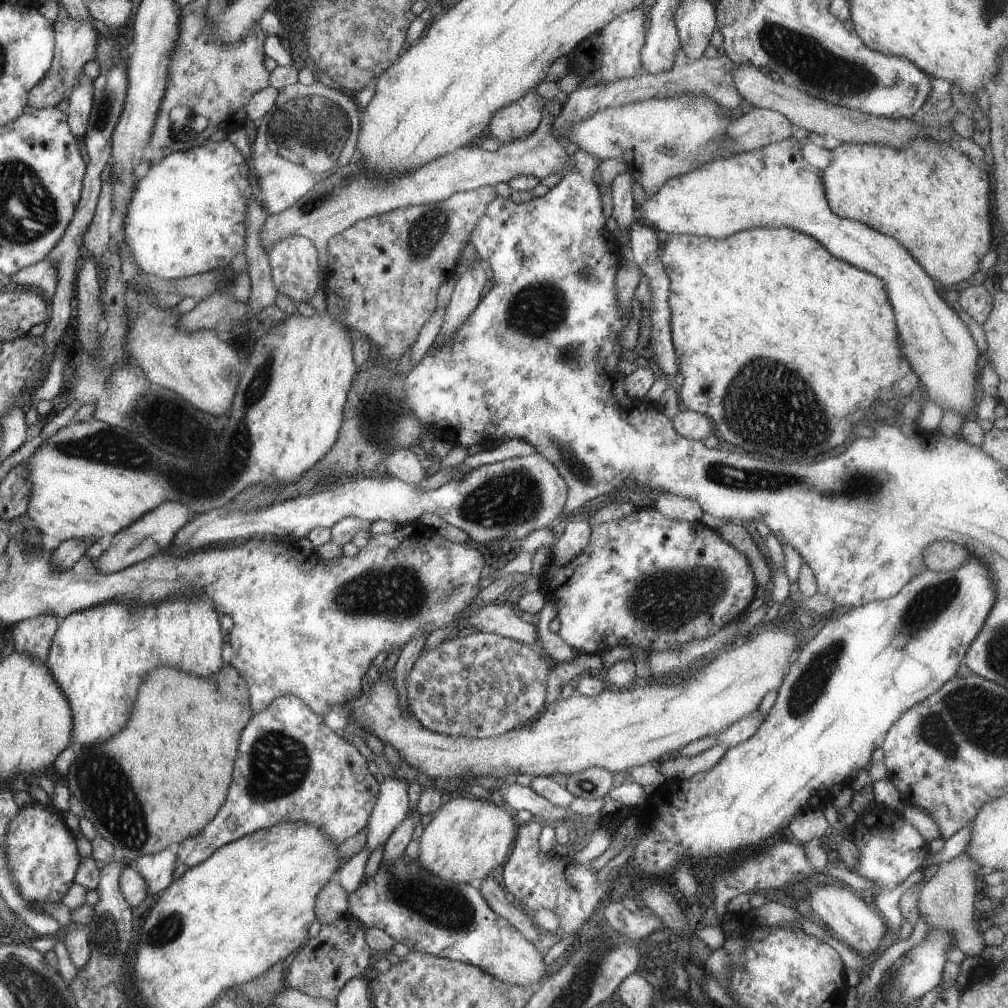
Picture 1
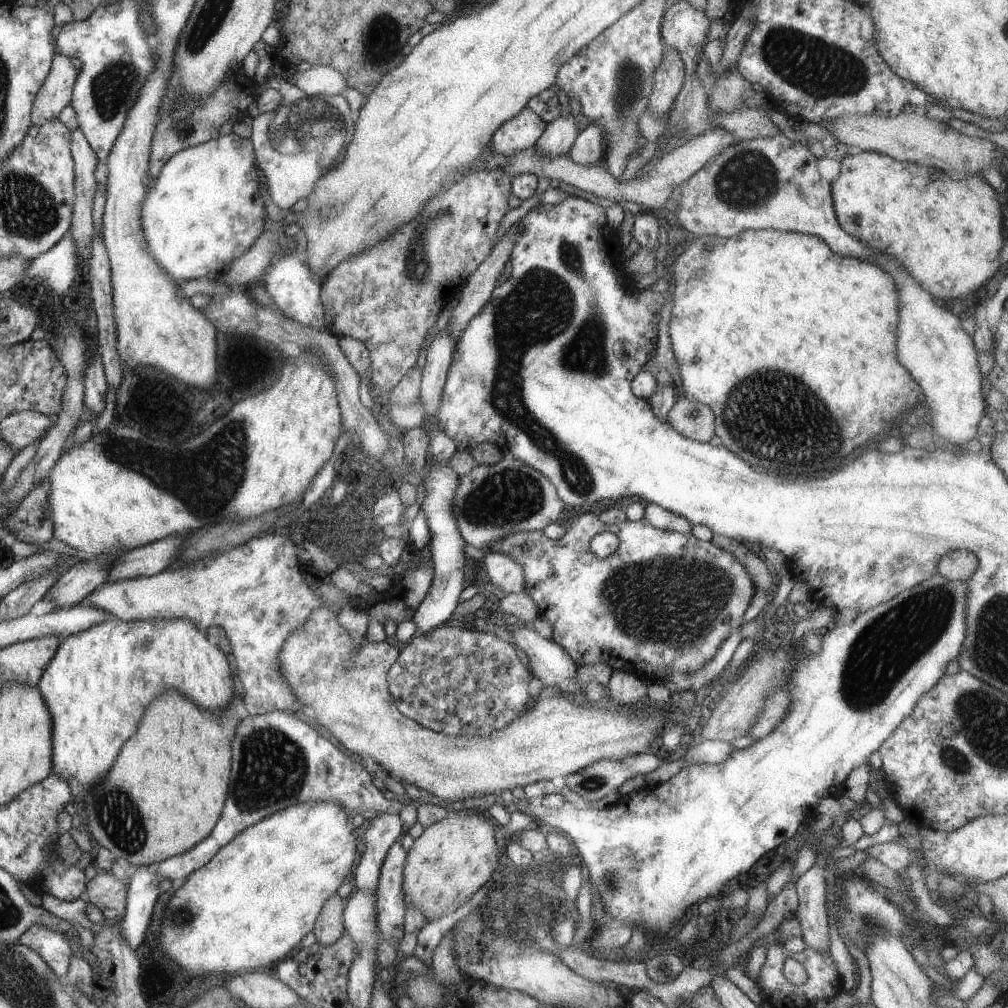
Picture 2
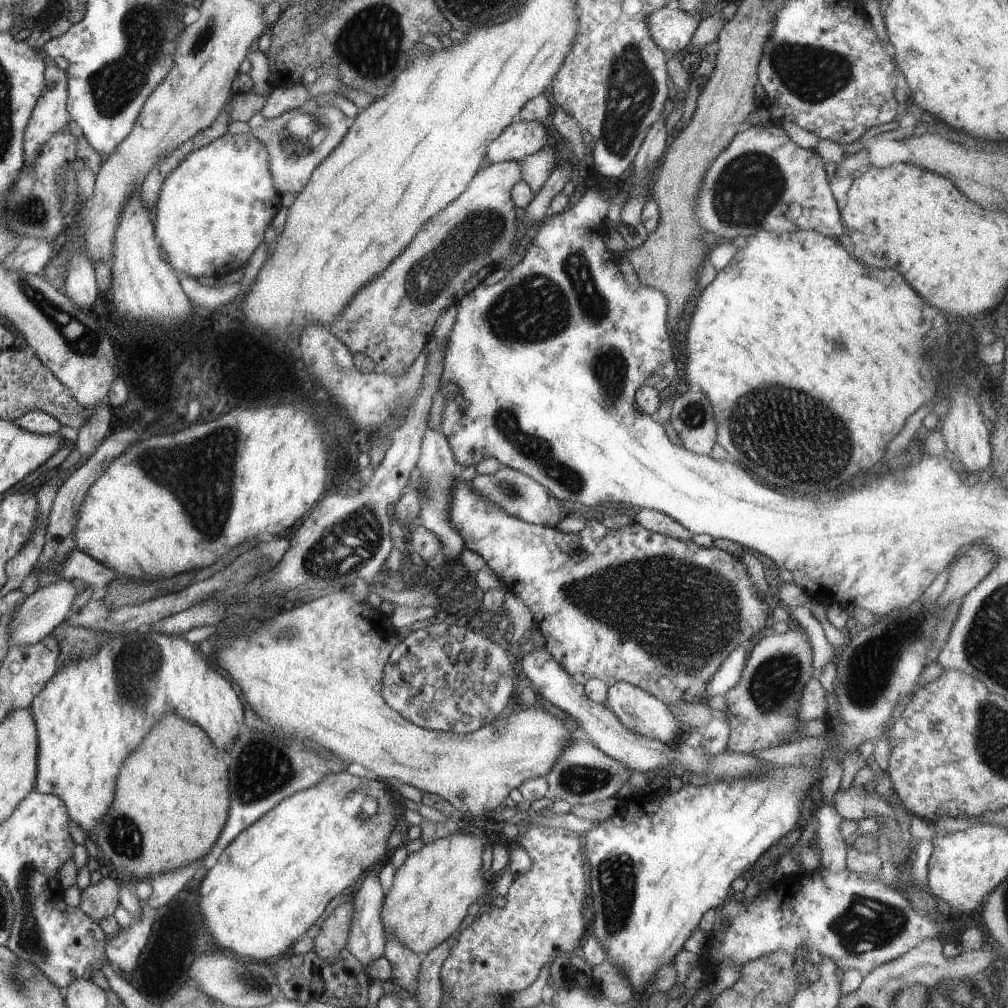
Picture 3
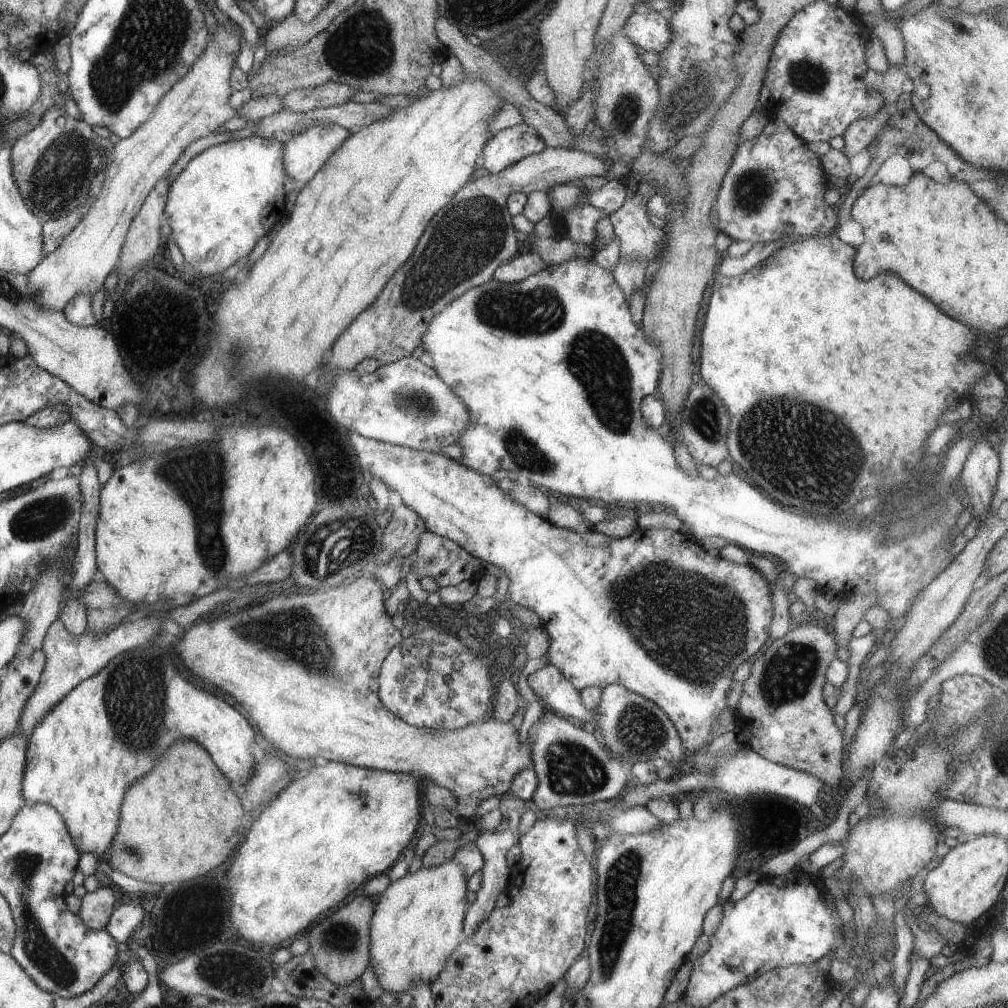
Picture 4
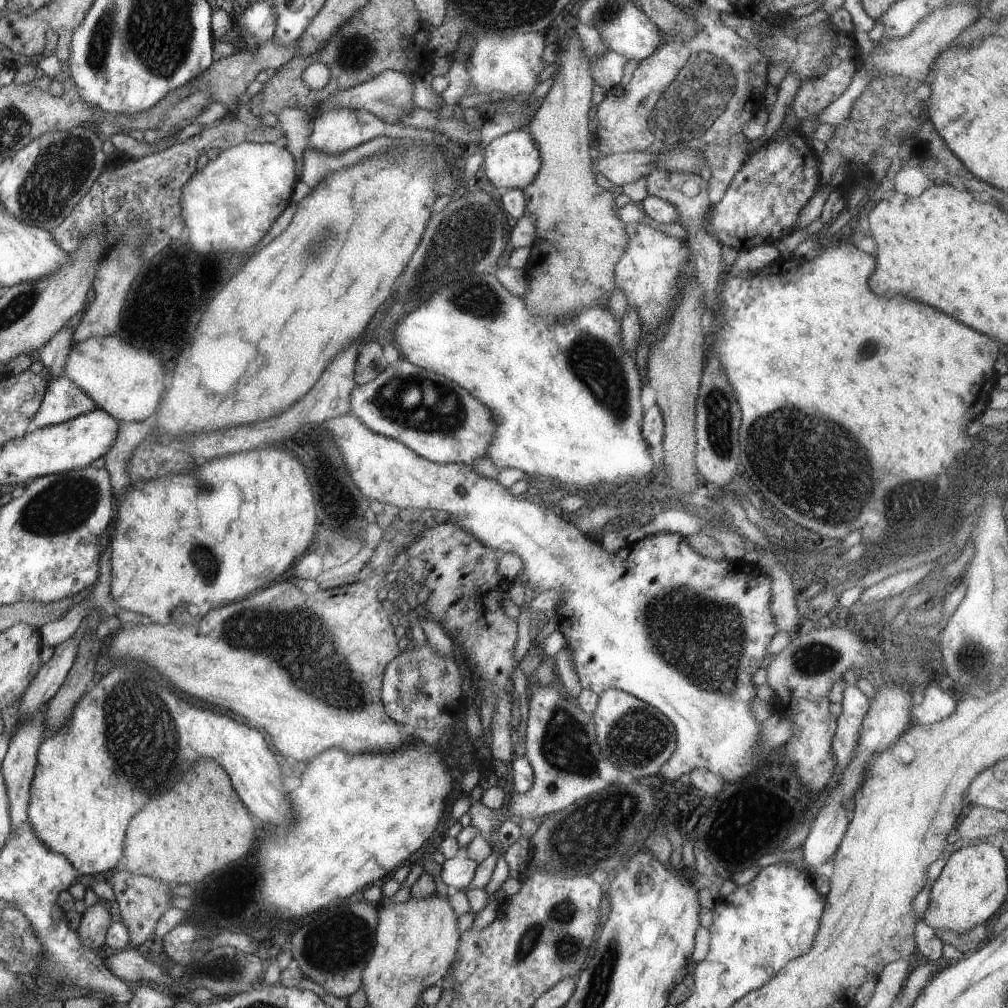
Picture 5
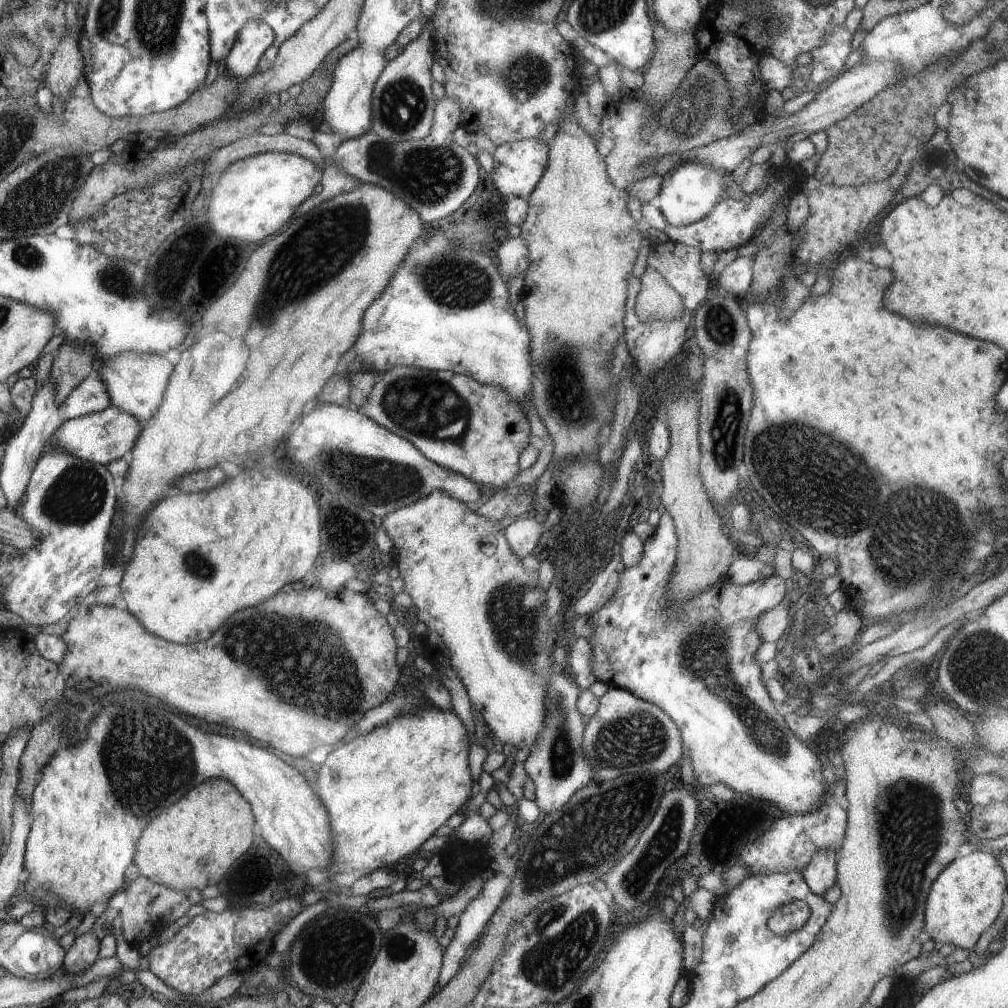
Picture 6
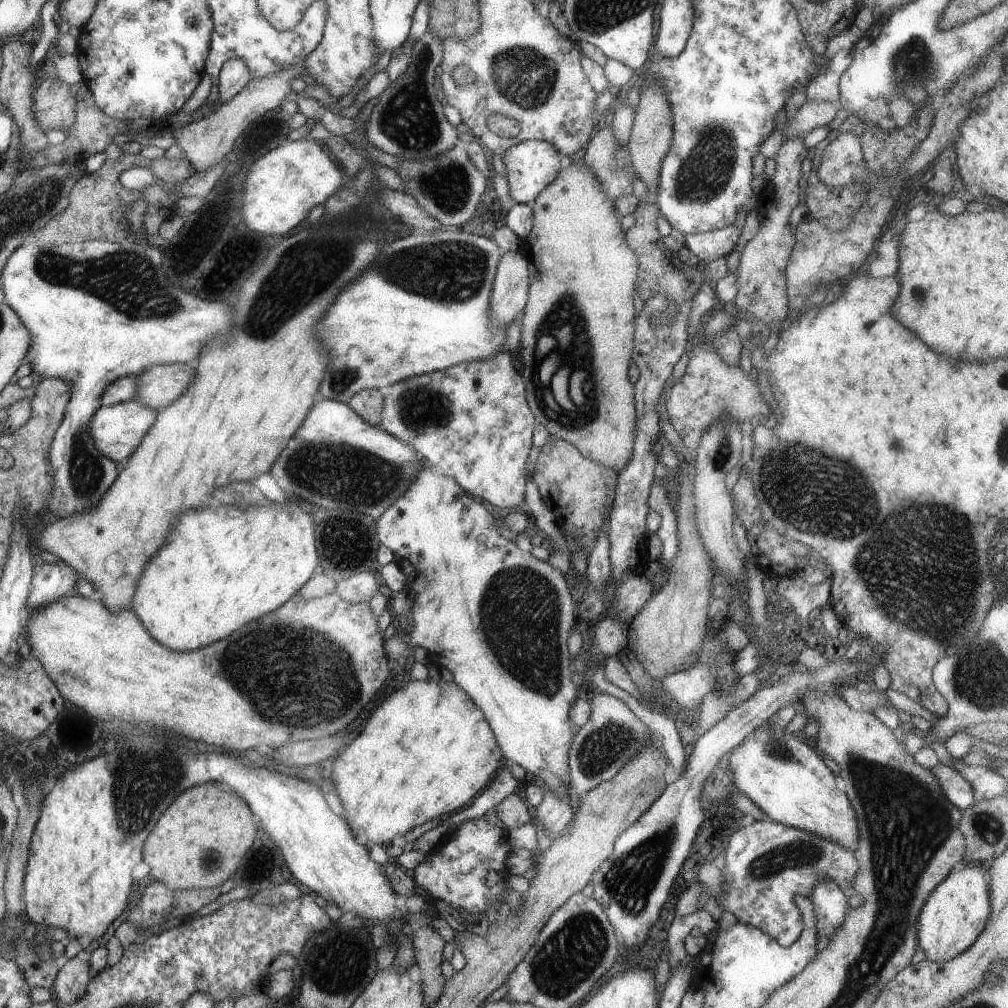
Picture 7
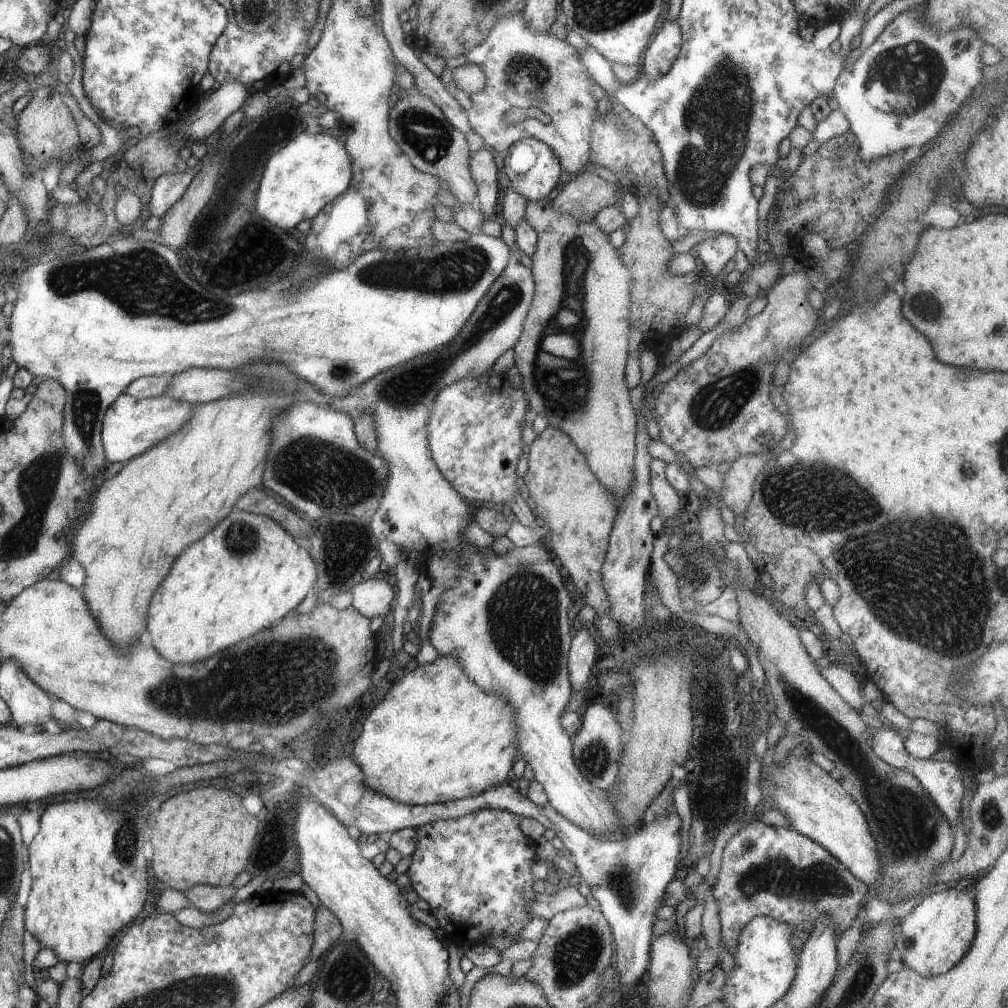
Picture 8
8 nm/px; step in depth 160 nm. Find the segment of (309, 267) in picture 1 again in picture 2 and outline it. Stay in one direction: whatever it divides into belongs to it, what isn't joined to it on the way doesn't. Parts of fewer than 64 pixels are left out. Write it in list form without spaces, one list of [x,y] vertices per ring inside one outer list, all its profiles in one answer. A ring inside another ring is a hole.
[[[302,247],[294,252],[283,252],[283,257],[260,278],[272,301],[281,310],[281,314],[305,327],[324,331],[325,312],[321,301],[321,284],[312,278]]]

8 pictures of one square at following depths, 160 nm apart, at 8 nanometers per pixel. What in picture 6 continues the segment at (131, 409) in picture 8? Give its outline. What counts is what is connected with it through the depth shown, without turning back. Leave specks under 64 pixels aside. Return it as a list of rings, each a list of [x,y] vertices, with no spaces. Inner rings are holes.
[[[110,405],[103,411],[63,421],[47,443],[78,458],[108,465],[116,458],[129,456],[131,448],[135,446],[135,440],[142,434],[142,426],[143,424],[132,416],[132,413]]]

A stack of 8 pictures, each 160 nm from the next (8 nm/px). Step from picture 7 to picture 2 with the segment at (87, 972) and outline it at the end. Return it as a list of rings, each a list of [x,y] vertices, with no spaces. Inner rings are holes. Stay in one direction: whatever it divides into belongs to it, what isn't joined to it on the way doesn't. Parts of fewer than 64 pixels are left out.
[[[100,872],[87,882],[86,898],[100,910],[114,908],[123,913],[127,903],[126,886],[111,872]]]

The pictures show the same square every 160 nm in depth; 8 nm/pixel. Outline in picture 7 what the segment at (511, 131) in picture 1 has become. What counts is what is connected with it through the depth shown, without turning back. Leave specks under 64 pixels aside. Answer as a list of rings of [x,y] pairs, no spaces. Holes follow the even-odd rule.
[[[527,140],[516,142],[514,146],[505,150],[503,162],[506,165],[509,192],[514,203],[533,204],[540,194],[558,176],[565,164],[564,157],[553,144],[546,141]]]

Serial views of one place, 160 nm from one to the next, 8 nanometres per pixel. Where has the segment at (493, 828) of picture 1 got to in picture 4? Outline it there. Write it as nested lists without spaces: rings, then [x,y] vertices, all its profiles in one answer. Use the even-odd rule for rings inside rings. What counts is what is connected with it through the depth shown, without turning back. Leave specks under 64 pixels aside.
[[[450,860],[430,868],[422,866],[416,873],[408,873],[391,882],[384,892],[375,897],[375,911],[369,930],[369,957],[377,983],[384,991],[398,995],[408,992],[415,983],[430,984],[435,981],[444,970],[448,957],[466,937],[463,920],[470,905],[466,900],[467,880],[463,866]]]

